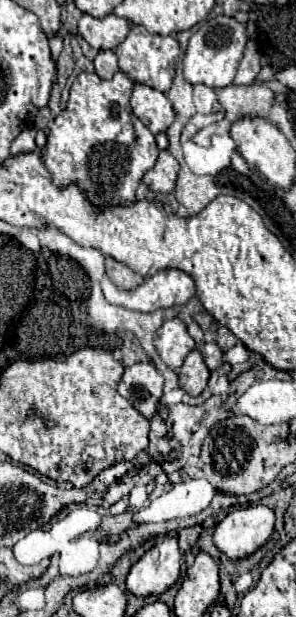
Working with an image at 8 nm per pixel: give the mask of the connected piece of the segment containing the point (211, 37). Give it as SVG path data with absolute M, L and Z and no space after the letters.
M212 16L208 18L196 34L192 34L188 42L188 50L184 56L184 76L190 84L206 84L210 88L224 88L232 84L236 76L236 68L242 60L244 48L248 44L246 26L230 16Z

